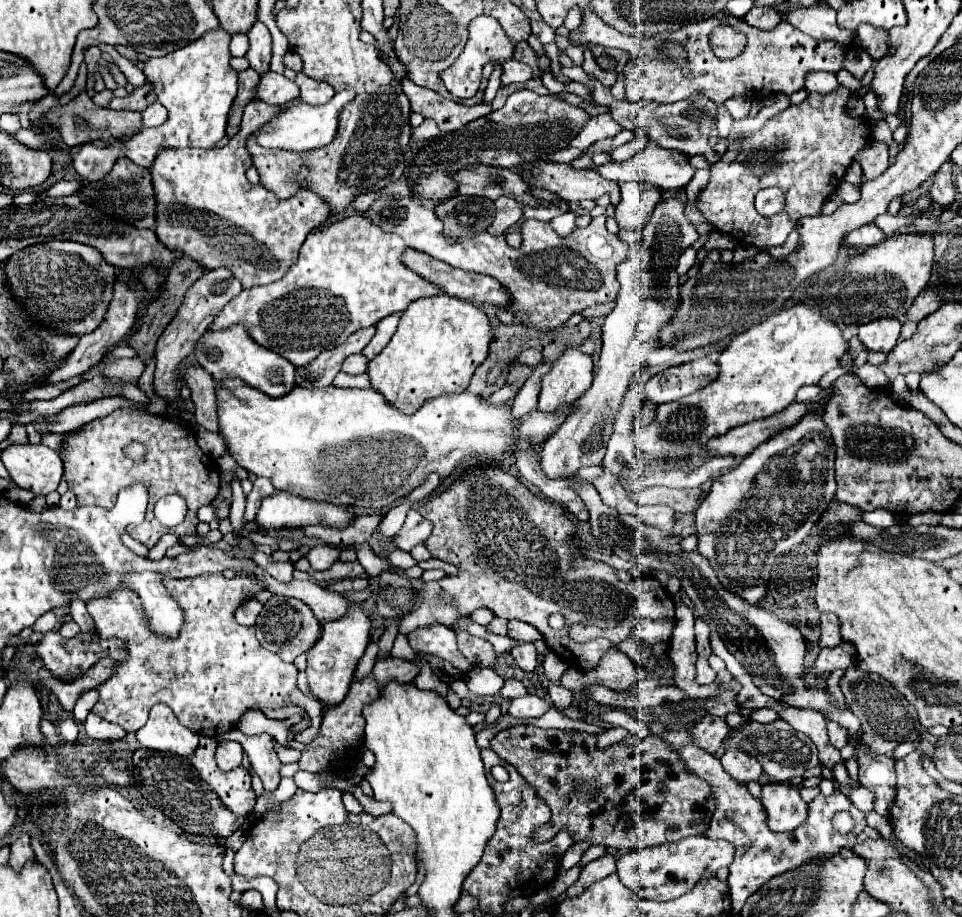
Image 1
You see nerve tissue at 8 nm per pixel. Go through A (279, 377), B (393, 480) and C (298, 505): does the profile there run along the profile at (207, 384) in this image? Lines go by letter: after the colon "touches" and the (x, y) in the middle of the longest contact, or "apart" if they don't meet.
A: touches (206, 371)
B: touches (216, 407)
C: apart

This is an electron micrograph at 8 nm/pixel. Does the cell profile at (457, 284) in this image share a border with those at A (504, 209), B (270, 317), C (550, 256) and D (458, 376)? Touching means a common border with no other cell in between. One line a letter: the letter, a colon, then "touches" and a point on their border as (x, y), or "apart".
A: apart
B: touches (418, 273)
C: touches (465, 270)
D: touches (458, 297)

